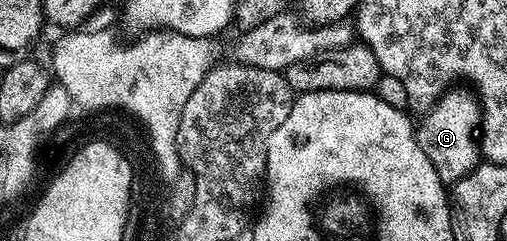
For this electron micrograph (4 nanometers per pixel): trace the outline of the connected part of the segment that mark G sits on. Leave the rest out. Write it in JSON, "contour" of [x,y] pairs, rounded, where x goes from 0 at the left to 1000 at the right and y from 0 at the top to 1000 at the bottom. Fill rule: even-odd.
{"contour":[[[892,365],[864,407],[858,436],[832,477],[834,490],[819,523],[819,577],[846,647],[846,680],[854,680],[862,730],[876,772],[890,780],[907,755],[925,714],[933,714],[949,668],[949,606],[929,552],[949,523],[949,444],[943,411],[917,365]]]}

